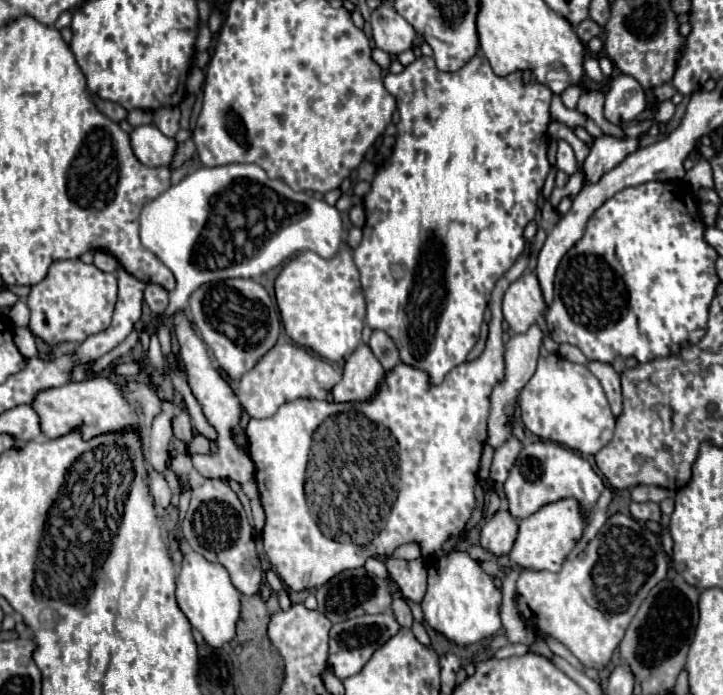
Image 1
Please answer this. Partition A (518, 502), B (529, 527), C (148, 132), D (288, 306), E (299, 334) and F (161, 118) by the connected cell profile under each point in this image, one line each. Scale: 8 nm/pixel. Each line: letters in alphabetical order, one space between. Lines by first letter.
A
B
C
D E
F

